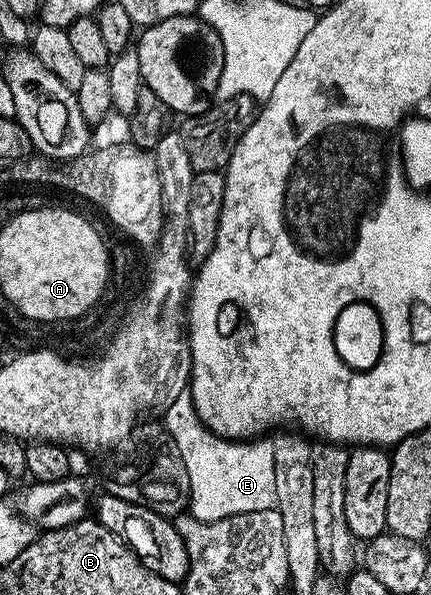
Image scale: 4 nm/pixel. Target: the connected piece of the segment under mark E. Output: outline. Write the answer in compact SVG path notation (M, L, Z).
M191 392L178 395L162 413L164 430L178 443L186 475L190 475L188 509L198 521L217 521L250 511L276 508L274 447L268 439L233 441L210 431L196 414Z

